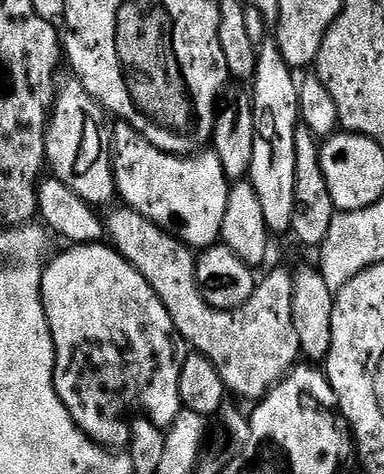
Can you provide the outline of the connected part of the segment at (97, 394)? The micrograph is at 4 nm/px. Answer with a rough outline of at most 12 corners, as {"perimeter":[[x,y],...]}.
{"perimeter":[[108,244],[44,266],[53,386],[96,445],[182,411],[187,342]]}

